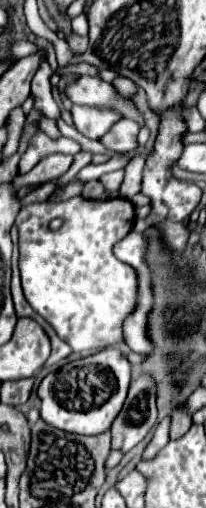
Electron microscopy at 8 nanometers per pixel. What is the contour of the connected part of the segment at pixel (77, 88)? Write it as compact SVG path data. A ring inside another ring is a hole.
M78 76L76 80L72 80L66 88L64 94L74 102L74 104L82 104L82 106L98 106L98 108L114 108L116 112L120 112L124 118L142 118L140 110L136 108L136 104L122 100L116 90L112 90L112 86L104 80L100 80L98 76Z

